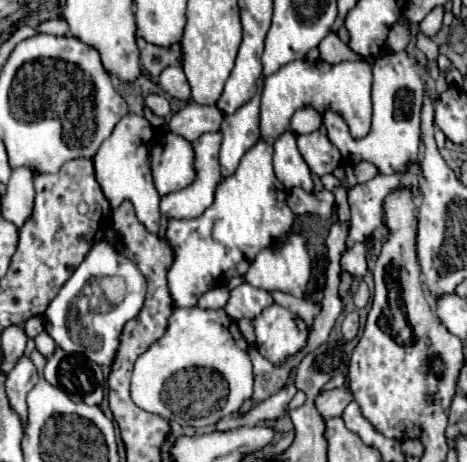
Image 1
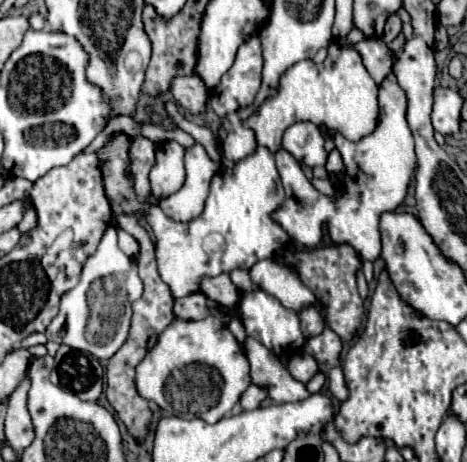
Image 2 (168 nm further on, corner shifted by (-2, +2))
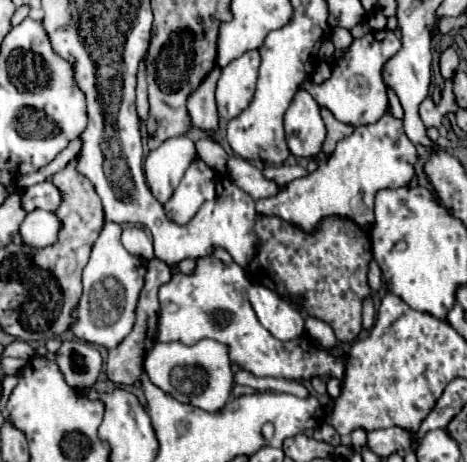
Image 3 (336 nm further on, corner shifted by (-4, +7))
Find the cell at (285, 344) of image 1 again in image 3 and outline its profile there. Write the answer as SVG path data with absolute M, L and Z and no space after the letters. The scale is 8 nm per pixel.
M252 285L248 289L250 303L258 315L258 321L280 341L294 341L304 335L304 317L278 293L264 285Z

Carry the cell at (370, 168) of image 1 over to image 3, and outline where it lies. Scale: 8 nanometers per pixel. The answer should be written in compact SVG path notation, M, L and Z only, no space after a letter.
M280 165L280 167L264 167L262 175L270 181L276 181L280 187L284 187L286 183L294 181L296 177L304 177L306 169L302 169L300 165Z

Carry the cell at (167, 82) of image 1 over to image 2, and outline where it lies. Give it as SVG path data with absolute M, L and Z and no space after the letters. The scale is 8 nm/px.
M194 74L176 76L170 84L170 92L172 92L174 100L192 114L202 112L206 106L206 100L208 100L208 92L204 90L204 84Z

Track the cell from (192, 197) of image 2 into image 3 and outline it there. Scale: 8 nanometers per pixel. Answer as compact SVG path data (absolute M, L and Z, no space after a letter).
M202 159L192 161L174 195L164 205L168 219L176 225L186 225L198 213L200 205L206 201L204 191L212 189L214 181L216 173Z

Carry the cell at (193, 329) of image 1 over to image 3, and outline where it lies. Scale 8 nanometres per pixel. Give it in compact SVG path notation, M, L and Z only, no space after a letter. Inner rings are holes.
M202 339L196 345L182 345L180 341L156 343L144 357L144 369L156 387L174 395L178 401L188 401L190 405L196 405L206 411L222 409L234 385L228 349L226 345L214 339ZM178 373L180 373L180 379L178 379Z

